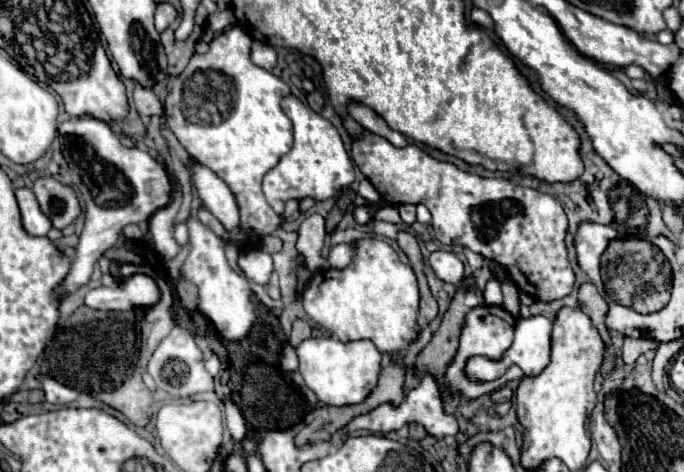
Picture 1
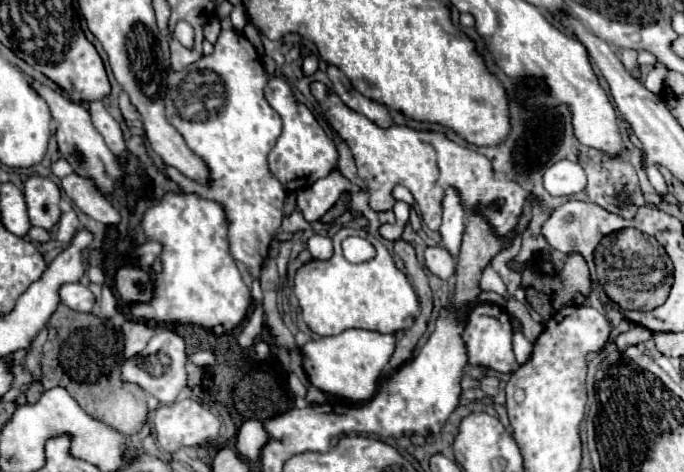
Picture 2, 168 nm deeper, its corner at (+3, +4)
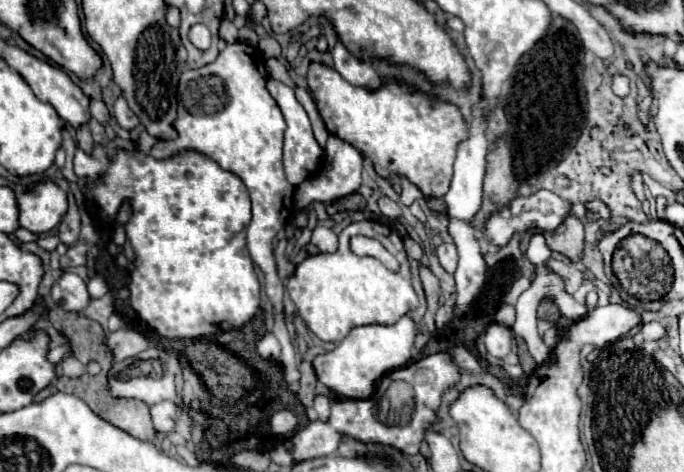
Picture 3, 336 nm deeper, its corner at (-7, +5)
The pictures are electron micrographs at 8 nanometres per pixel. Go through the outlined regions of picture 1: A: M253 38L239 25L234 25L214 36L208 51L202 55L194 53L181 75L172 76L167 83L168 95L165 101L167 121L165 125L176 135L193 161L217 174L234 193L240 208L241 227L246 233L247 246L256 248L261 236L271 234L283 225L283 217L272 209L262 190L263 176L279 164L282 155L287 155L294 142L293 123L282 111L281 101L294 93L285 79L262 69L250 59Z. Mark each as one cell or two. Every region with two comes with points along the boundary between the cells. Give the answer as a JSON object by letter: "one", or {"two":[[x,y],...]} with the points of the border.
{"A":"one"}

